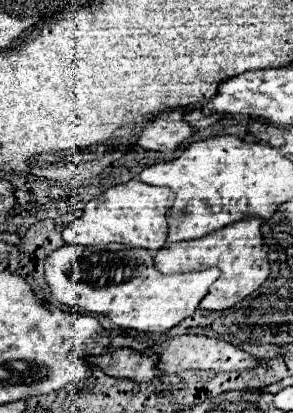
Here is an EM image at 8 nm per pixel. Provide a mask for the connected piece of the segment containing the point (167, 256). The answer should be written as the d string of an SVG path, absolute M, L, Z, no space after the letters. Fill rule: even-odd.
M243 218L235 224L223 226L199 240L189 240L183 244L167 244L155 252L155 268L163 274L175 272L193 272L205 270L209 266L217 266L221 270L219 280L213 282L207 296L201 300L199 308L203 310L227 310L235 306L239 300L255 292L269 276L269 260L263 250L261 234L261 218Z

